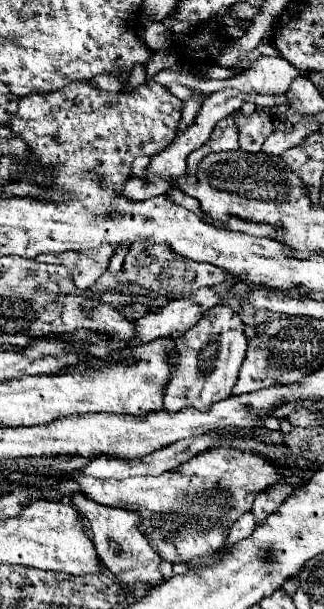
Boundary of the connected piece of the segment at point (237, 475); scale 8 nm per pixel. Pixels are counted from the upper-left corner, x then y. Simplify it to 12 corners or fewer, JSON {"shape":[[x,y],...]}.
{"shape":[[217,447],[157,477],[79,483],[99,505],[139,513],[169,563],[227,543],[265,485],[293,487],[267,459]]}

